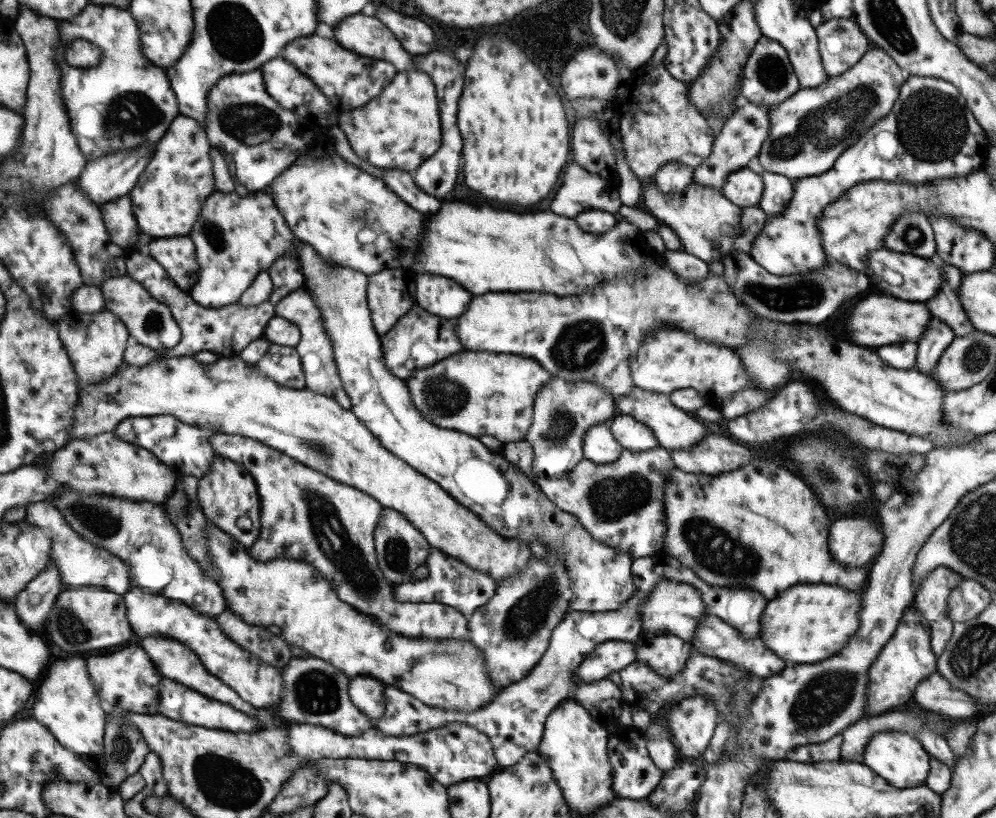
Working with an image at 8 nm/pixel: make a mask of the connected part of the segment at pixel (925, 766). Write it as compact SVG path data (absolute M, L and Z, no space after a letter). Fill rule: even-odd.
M896 731L875 733L863 749L861 763L895 788L921 786L929 772L929 755L921 743L914 736Z

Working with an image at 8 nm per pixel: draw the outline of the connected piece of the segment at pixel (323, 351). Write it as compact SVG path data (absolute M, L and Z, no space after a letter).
M299 287L286 294L275 305L274 315L280 316L298 326L300 340L295 348L304 374L304 388L317 394L327 395L337 402L341 408L350 410L349 397L345 394L339 375L336 373L331 340L324 331L320 321L320 310L310 297L310 292L306 292L304 287Z

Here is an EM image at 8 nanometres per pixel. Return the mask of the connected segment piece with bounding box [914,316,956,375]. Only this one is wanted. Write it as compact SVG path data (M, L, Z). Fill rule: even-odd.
M932 316L916 343L914 368L924 375L928 374L929 370L932 371L941 355L943 355L945 348L955 337L951 328Z

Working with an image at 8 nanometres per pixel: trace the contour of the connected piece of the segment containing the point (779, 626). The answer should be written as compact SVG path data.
M805 584L805 586L791 586L783 594L779 594L775 600L765 603L765 608L760 616L761 637L765 646L772 650L781 660L791 660L791 662L801 662L801 664L813 664L819 660L825 660L833 654L837 654L849 636L855 634L859 628L859 604L861 604L861 594L859 592L849 592L843 590L835 584Z

